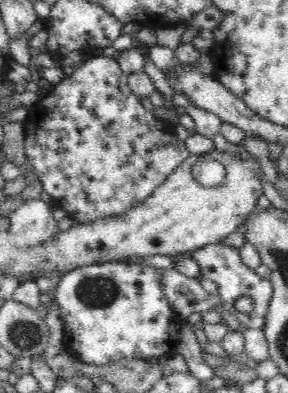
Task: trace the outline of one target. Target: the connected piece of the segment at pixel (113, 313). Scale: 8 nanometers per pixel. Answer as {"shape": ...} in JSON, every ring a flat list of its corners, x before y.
{"shape":[[122,260,71,269,61,278,56,298,63,320,66,349,85,364,107,366,123,359,149,362,173,355,181,342,183,319,169,305,162,290,160,274,151,266]]}

